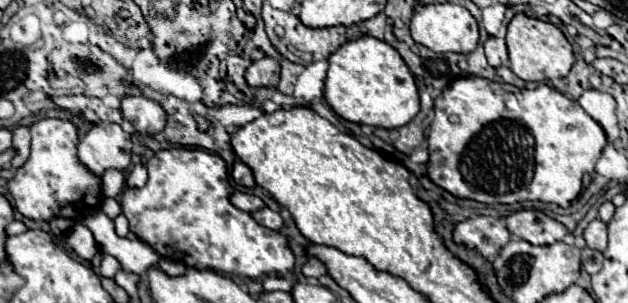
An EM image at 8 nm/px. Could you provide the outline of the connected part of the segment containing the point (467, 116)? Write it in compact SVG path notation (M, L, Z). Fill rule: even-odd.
M463 76L457 78L443 96L439 96L435 100L435 118L429 126L427 132L427 144L429 144L429 162L427 162L427 176L431 178L433 184L437 184L439 188L447 190L449 194L457 196L457 198L469 198L469 200L477 200L483 204L515 204L515 202L523 202L523 200L541 200L541 202L553 202L559 204L561 208L567 208L583 190L583 176L585 176L585 168L591 168L599 156L601 150L607 144L607 136L603 132L603 128L579 106L579 110L571 110L573 106L577 106L575 102L571 102L565 94L557 92L555 88L549 88L547 84L539 84L535 90L523 90L511 84L499 84L487 78L479 78L479 76ZM439 160L445 160L443 166L439 166Z

